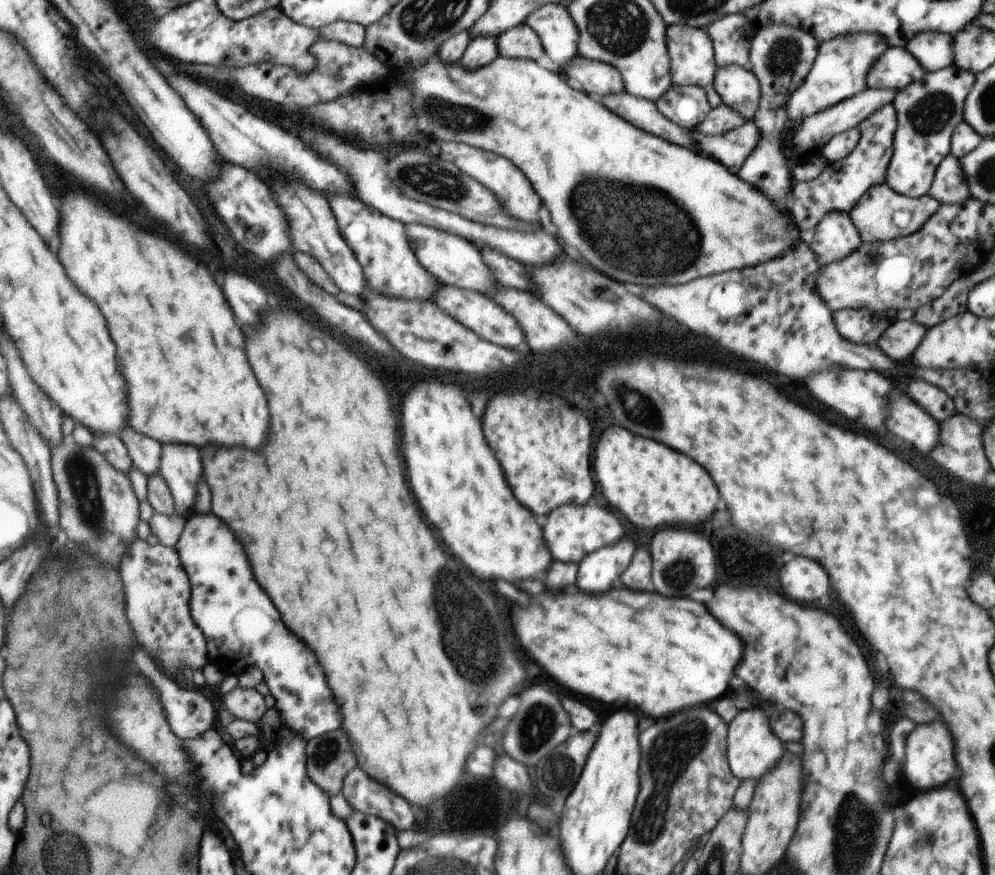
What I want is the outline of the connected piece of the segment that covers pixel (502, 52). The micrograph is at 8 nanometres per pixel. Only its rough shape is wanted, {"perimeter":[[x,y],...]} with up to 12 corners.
{"perimeter":[[521,23],[497,35],[498,56],[537,60],[539,37]]}

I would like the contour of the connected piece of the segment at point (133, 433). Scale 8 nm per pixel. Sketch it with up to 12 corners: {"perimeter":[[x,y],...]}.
{"perimeter":[[121,432],[131,458],[145,476],[159,474],[163,447],[137,432]]}

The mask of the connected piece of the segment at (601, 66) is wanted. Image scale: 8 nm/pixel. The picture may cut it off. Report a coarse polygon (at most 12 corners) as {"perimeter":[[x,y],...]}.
{"perimeter":[[578,55],[563,72],[597,100],[625,90],[618,69]]}

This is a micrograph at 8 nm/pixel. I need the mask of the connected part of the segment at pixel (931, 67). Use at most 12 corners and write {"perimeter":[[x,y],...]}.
{"perimeter":[[921,32],[905,46],[923,72],[954,64],[953,36]]}

